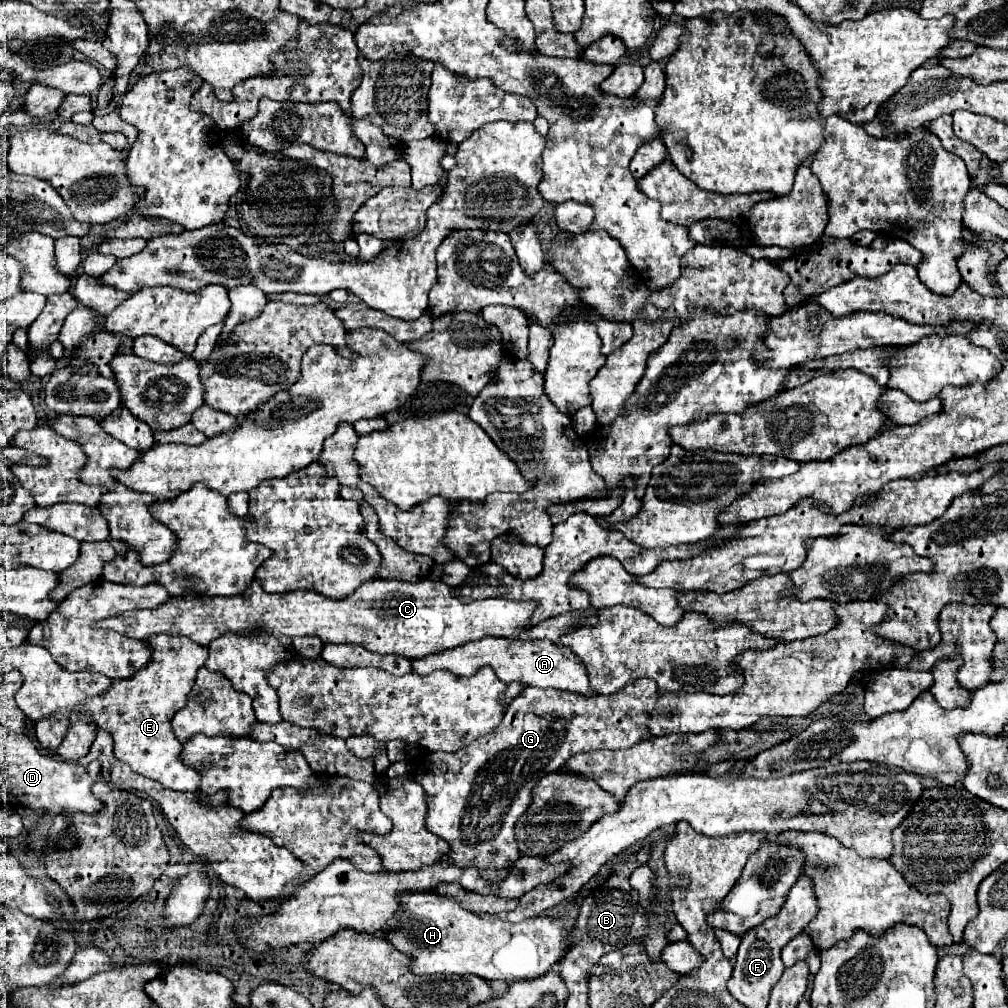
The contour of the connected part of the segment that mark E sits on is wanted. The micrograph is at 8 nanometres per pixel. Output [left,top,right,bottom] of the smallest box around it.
[89,634,209,792]

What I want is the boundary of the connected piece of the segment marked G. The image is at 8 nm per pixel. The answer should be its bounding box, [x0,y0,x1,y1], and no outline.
[417,680,657,868]

